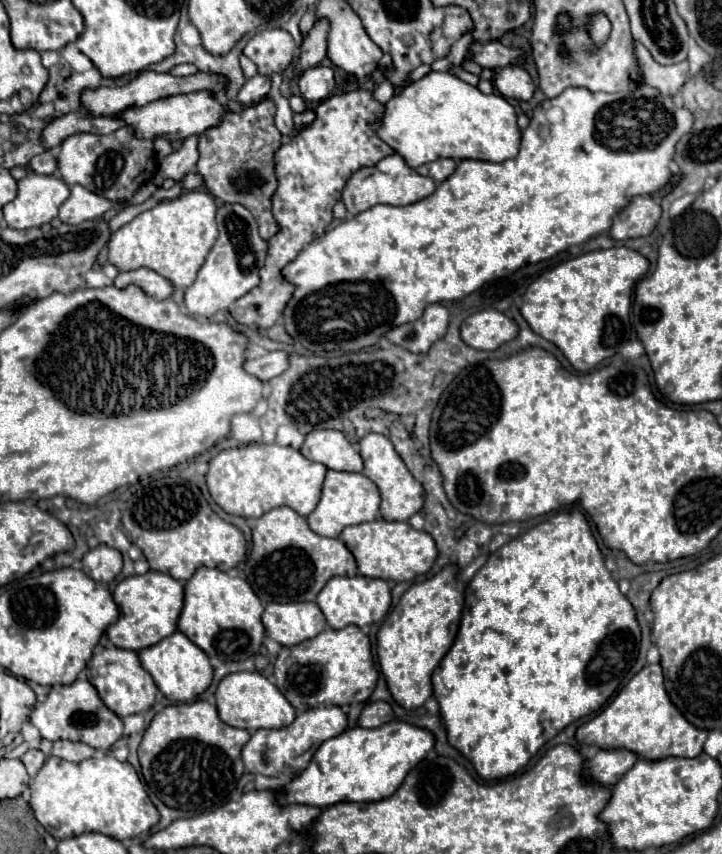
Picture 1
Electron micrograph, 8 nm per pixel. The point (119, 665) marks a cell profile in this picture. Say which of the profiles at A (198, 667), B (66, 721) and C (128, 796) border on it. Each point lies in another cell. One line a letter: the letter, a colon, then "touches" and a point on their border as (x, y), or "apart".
A: touches (148, 673)
B: touches (101, 699)
C: apart

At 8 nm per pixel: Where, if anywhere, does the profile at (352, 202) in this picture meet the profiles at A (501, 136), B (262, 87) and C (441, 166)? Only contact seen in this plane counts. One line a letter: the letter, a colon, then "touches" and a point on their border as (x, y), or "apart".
A: touches (404, 160)
B: apart
C: touches (432, 178)

